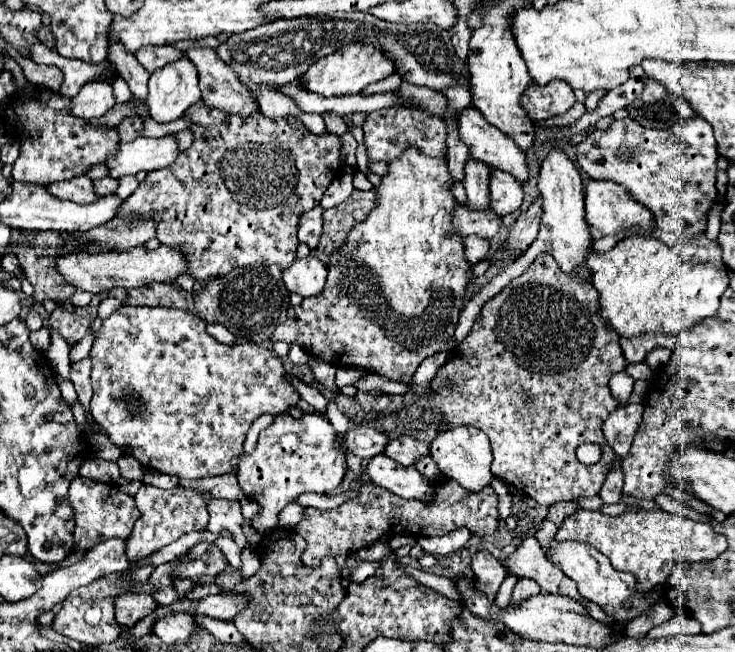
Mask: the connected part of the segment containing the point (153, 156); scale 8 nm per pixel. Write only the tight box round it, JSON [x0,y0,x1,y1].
[103,135,177,179]

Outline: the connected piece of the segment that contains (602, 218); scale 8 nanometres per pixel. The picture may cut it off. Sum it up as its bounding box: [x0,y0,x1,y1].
[585,179,653,235]

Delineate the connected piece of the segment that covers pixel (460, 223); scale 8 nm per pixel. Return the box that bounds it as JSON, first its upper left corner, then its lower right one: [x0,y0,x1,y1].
[453,205,501,239]

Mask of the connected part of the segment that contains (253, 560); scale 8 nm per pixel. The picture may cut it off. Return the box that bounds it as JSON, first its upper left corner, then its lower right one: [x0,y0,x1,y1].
[241,549,261,581]

